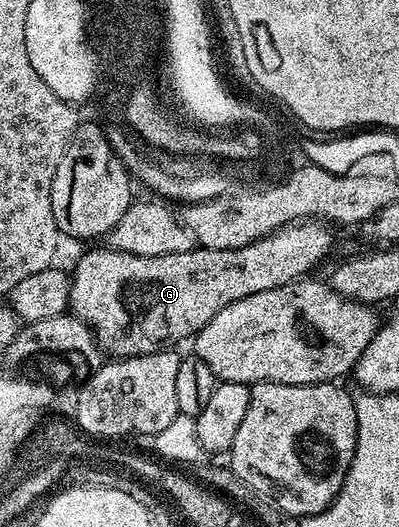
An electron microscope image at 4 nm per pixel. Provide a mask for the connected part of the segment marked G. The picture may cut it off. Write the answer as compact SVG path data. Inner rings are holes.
M302 220L280 226L275 233L243 248L196 248L163 256L132 255L112 248L89 250L78 260L73 274L71 270L69 310L89 325L97 345L114 359L158 354L160 350L176 347L176 342L184 338L192 339L216 314L223 312L227 304L235 304L235 300L243 300L243 296L255 296L255 292L267 292L267 288L279 288L312 275L309 273L333 246L333 234L328 229L332 230L324 221Z

